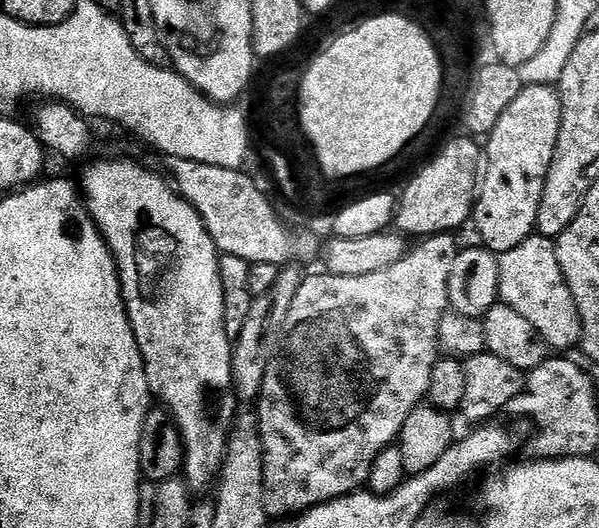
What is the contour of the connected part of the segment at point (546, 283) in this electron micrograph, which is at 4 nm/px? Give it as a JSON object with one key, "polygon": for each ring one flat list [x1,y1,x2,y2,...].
{"polygon":[[533,234,521,242,521,246,513,246,513,250,499,256,499,300,522,314,537,329,537,334,545,338,548,349,580,347,583,323,577,302,573,302,573,294,565,282,565,274,561,274,561,262,557,262,552,237]]}

